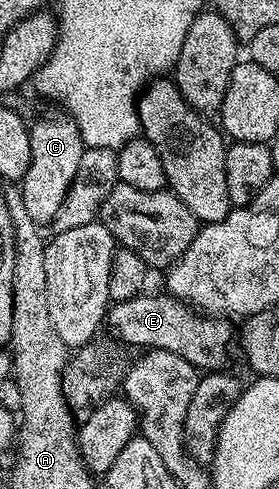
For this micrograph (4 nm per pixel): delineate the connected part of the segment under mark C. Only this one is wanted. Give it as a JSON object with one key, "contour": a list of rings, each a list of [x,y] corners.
{"contour":[[[58,113],[29,123],[32,164],[28,164],[28,172],[24,172],[20,180],[20,189],[28,216],[39,224],[53,223],[56,212],[60,212],[60,204],[64,204],[72,180],[76,180],[76,168],[80,168],[80,156],[84,149],[80,128],[73,118]]]}

